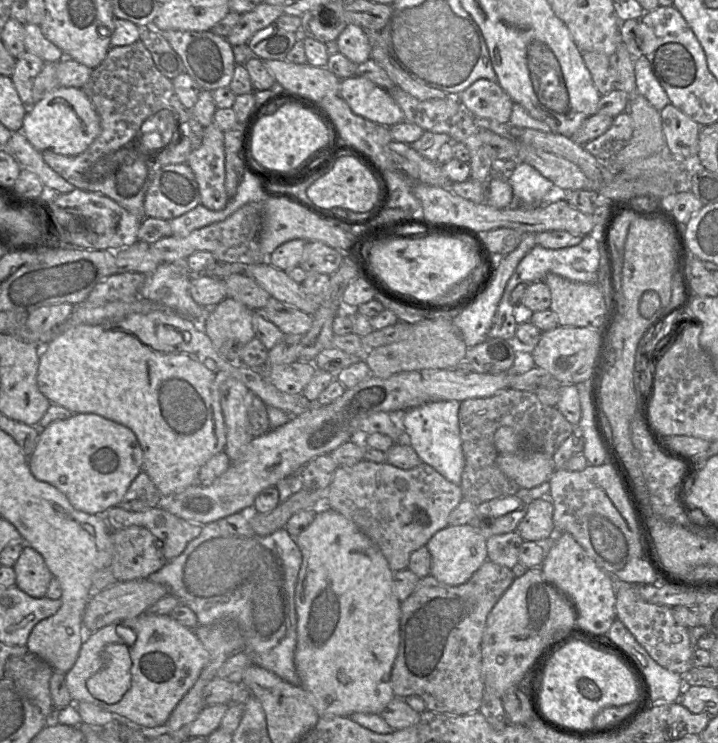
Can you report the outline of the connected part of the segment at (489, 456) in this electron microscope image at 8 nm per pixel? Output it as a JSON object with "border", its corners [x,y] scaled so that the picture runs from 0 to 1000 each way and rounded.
{"border":[[[713,522],[701,524],[682,534],[643,540],[638,564],[646,614],[641,655],[646,673],[663,681],[695,669],[714,668],[724,658],[691,624],[694,607],[688,598],[688,584],[694,576],[714,576],[727,590],[731,606],[751,607],[766,614],[802,577],[774,548],[758,545],[745,528]]]}

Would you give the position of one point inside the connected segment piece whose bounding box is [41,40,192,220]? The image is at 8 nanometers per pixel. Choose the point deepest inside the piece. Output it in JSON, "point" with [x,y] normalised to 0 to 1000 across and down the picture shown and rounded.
{"point":[201,170]}

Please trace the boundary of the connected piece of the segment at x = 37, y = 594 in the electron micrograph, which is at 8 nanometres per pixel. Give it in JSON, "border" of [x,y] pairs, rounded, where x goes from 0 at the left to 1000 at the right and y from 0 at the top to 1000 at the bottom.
{"border":[[[35,734],[18,762],[21,787],[46,805],[60,805],[74,777],[58,747],[40,734]]]}

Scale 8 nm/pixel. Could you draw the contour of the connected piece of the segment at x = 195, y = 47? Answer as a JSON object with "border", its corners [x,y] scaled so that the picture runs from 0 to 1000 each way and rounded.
{"border":[[[234,40],[224,44],[252,77],[258,96],[279,120],[297,122],[306,117],[319,117],[329,86],[325,62],[313,50],[304,48],[295,42]]]}

